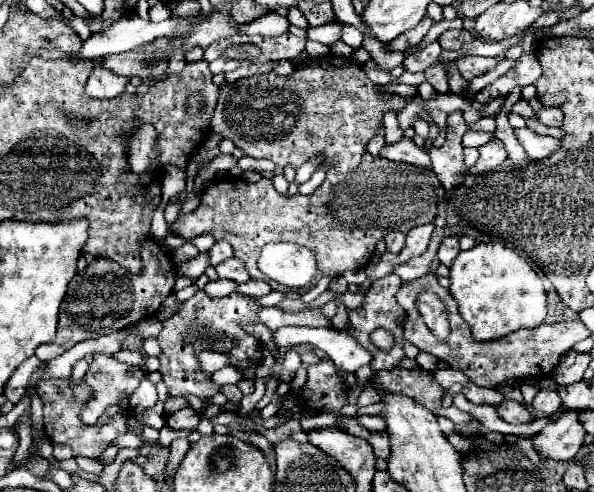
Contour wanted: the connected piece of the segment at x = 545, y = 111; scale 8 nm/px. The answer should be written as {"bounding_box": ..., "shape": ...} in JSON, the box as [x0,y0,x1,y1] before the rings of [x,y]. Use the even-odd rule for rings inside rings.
{"bounding_box":[536,108,562,126],"shape":[[[540,108],[536,112],[538,120],[544,124],[544,126],[562,126],[562,112],[560,108]]]}

